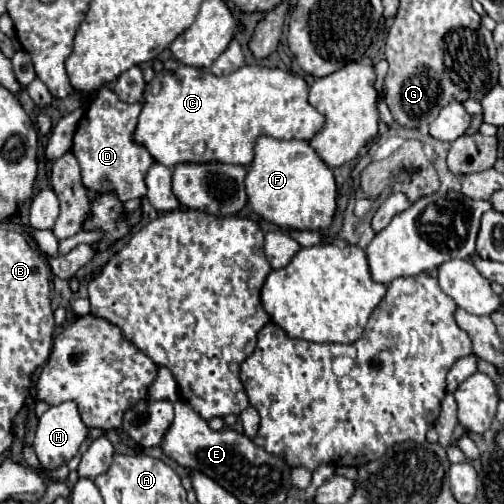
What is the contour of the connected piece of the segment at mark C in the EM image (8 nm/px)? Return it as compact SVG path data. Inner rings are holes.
M180 65L176 71L160 71L144 89L144 105L138 117L136 131L132 135L134 143L148 149L156 163L174 167L178 163L234 163L250 165L254 157L254 143L260 135L274 139L304 139L310 141L324 125L324 115L320 115L308 103L308 85L302 77L292 75L282 69L244 65L230 75L216 77L210 71ZM204 145L204 151L192 151Z

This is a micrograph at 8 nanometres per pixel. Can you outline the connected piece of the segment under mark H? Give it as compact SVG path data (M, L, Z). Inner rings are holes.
M60 403L50 407L38 421L34 451L44 471L54 471L68 463L86 439L88 429L78 415L76 403Z

